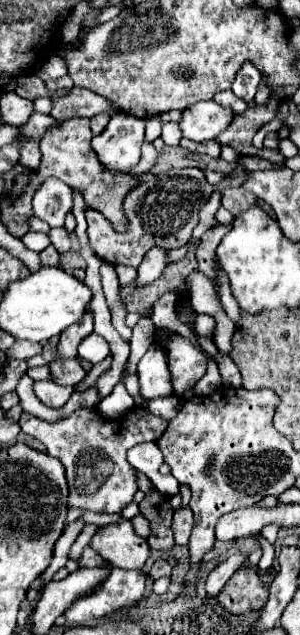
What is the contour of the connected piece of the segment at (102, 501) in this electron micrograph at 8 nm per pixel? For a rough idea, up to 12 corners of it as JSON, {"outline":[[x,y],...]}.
{"outline":[[135,405],[79,409],[23,433],[65,465],[71,507],[119,513],[137,493],[127,449],[169,421]]}

